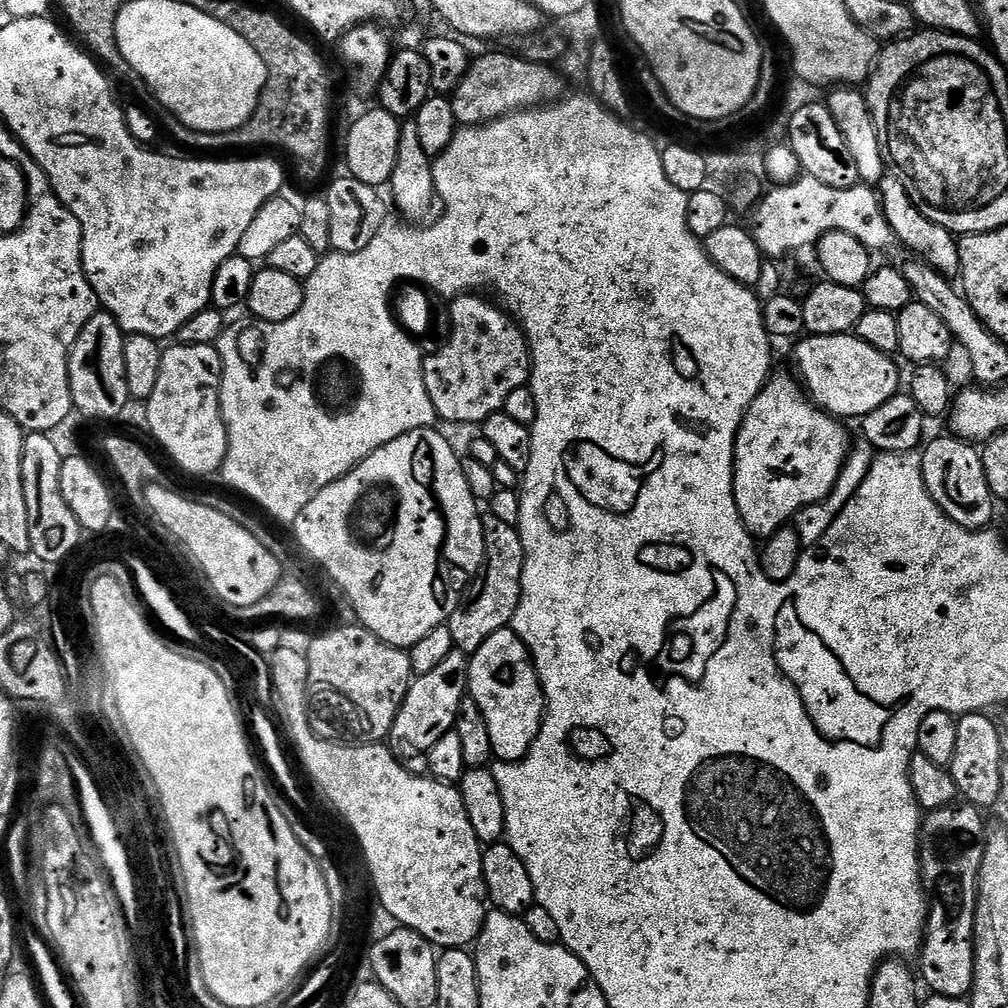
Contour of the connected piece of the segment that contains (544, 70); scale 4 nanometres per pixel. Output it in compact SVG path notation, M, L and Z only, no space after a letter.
M488 52L477 60L475 57L450 96L457 125L488 124L512 112L522 112L525 108L534 108L559 97L565 89L556 70L547 64L523 60L518 54L512 53L511 56L508 52Z

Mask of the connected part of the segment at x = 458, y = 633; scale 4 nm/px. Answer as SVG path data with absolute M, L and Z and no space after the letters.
M491 514L485 515L483 521L484 559L486 561L482 569L484 585L472 601L469 599L463 606L456 608L447 622L450 638L454 638L456 643L455 651L465 654L478 651L492 634L511 625L522 594L524 547L519 527L502 522L502 518Z

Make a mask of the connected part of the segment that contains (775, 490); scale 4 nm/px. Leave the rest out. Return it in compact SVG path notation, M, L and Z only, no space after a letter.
M773 374L768 377L764 389L746 410L736 435L736 463L732 473L736 509L748 531L756 538L774 535L797 512L810 504L824 501L838 482L850 451L848 432L840 425L843 423L837 417L829 416L824 409L816 407L804 391L801 381L792 376Z

